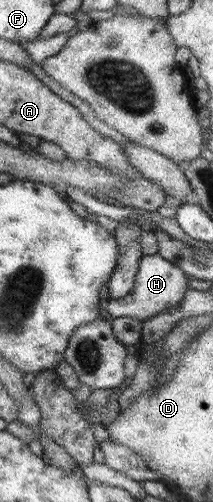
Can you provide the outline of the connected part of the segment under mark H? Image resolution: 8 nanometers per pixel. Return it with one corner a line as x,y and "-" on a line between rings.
159,254
142,255
139,260
138,269
135,274
132,290
116,302
109,299
97,301
97,313
101,315
106,311
109,317
131,317
133,319
147,320
161,310
166,310
171,305
177,305
183,299
183,293
189,289
187,278
183,271
165,261

